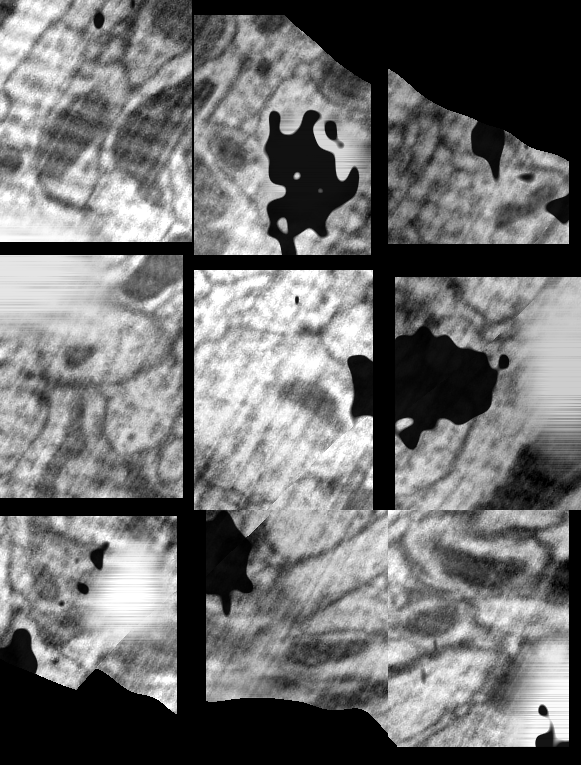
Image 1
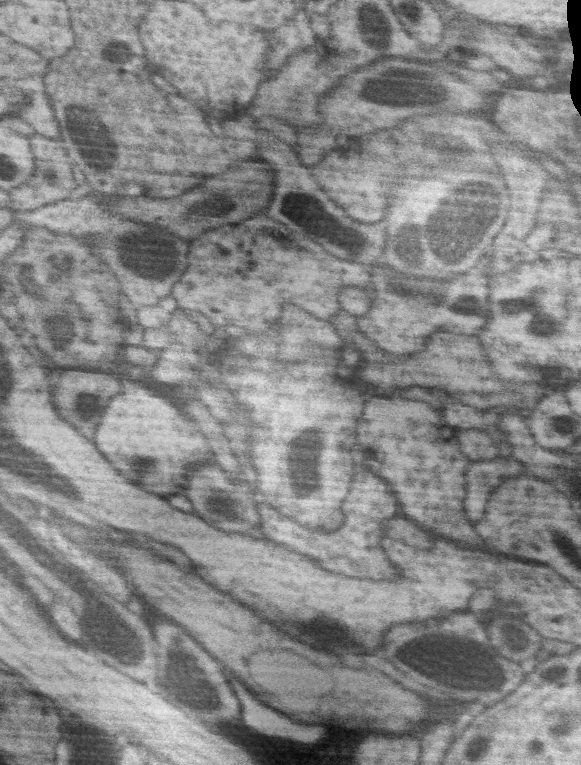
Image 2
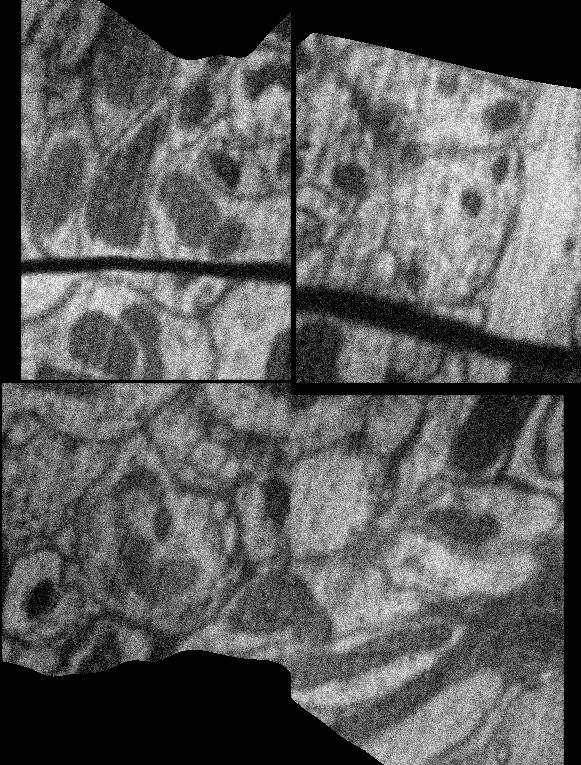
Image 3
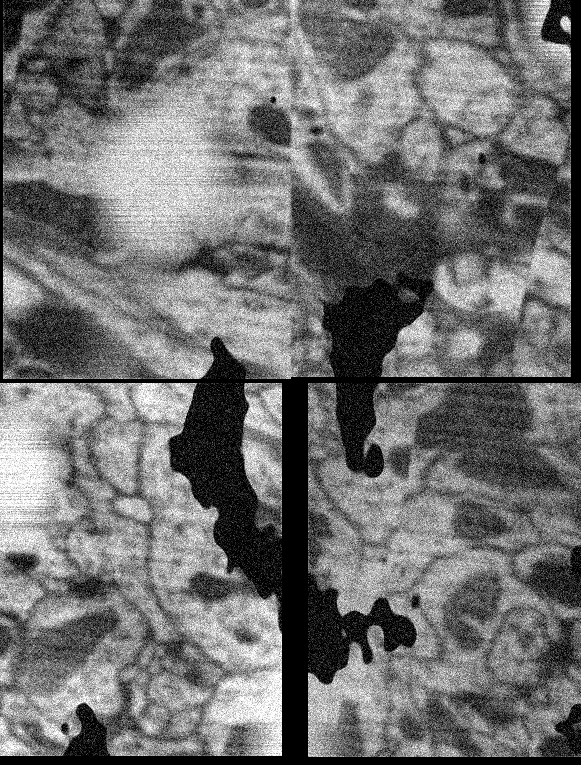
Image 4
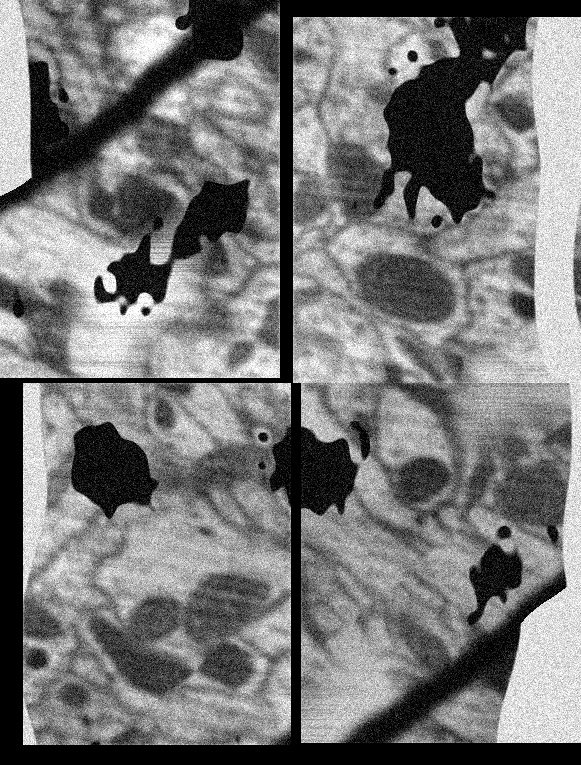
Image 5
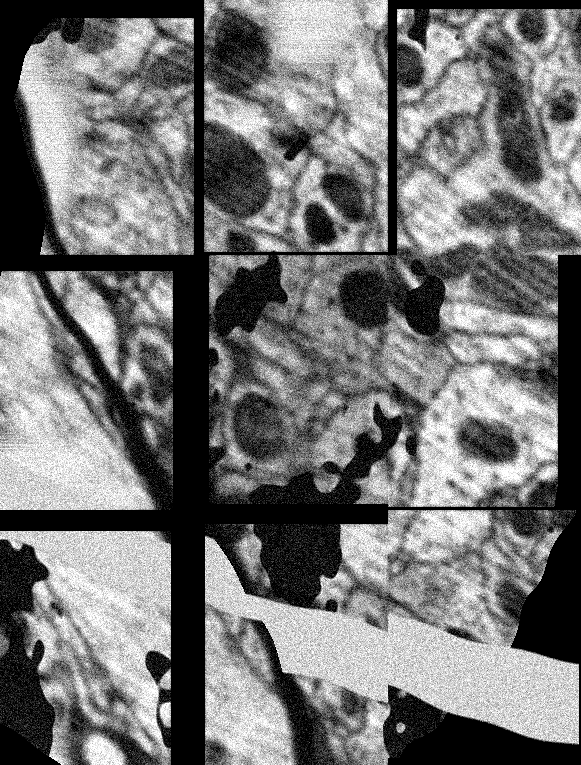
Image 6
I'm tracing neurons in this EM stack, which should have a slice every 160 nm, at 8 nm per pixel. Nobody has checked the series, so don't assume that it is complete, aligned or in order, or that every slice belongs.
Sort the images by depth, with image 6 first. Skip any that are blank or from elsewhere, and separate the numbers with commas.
6, 5, 2, 1, 3, 4

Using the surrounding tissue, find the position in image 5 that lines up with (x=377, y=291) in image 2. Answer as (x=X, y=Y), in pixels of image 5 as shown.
(x=125, y=682)

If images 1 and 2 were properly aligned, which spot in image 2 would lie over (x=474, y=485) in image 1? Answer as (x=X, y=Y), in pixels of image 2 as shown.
(x=277, y=571)

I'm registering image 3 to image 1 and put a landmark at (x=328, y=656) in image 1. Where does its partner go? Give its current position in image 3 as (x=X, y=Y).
(x=369, y=664)

